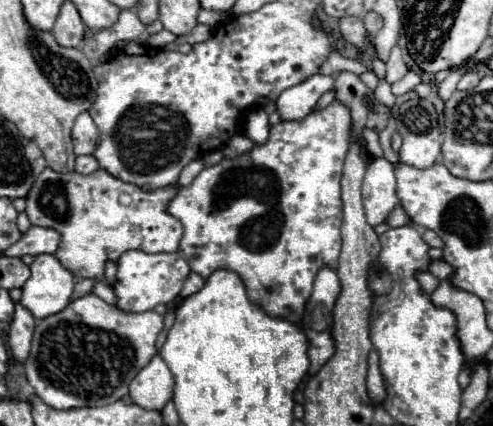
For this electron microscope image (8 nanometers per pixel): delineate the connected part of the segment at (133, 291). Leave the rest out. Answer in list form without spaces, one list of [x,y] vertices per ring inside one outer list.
[[[138,249],[126,251],[118,259],[118,273],[112,285],[116,295],[116,307],[126,313],[144,313],[160,303],[166,305],[178,297],[186,273],[190,273],[190,267],[180,257],[180,253],[144,253]]]

